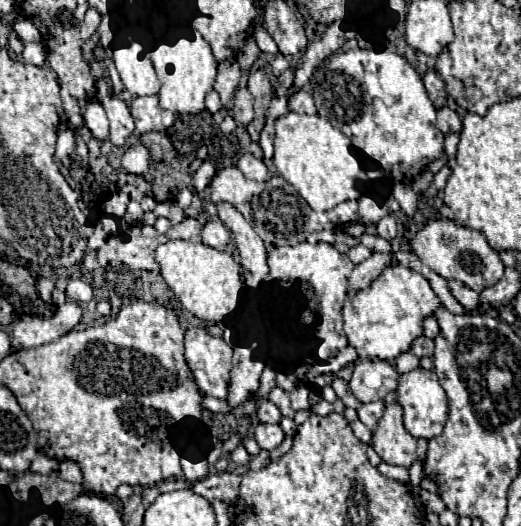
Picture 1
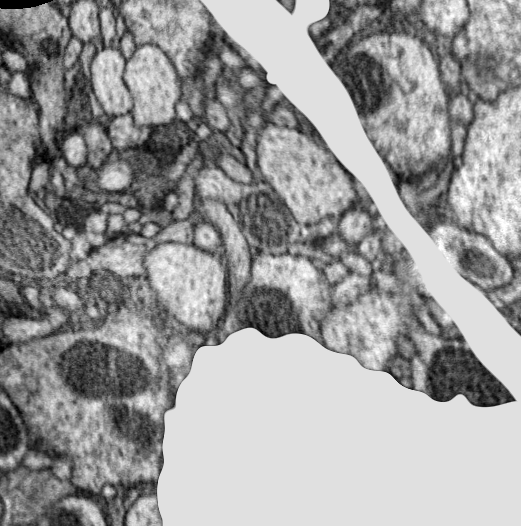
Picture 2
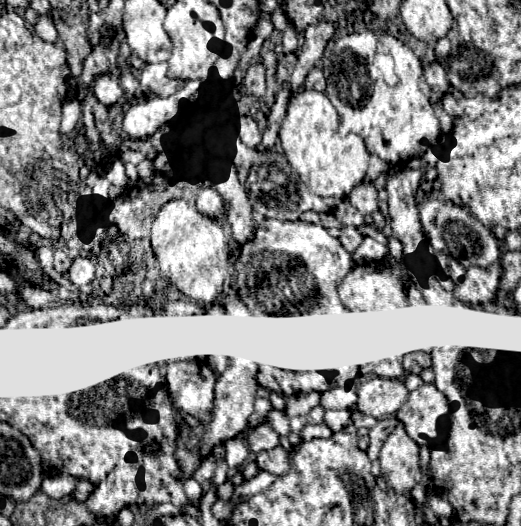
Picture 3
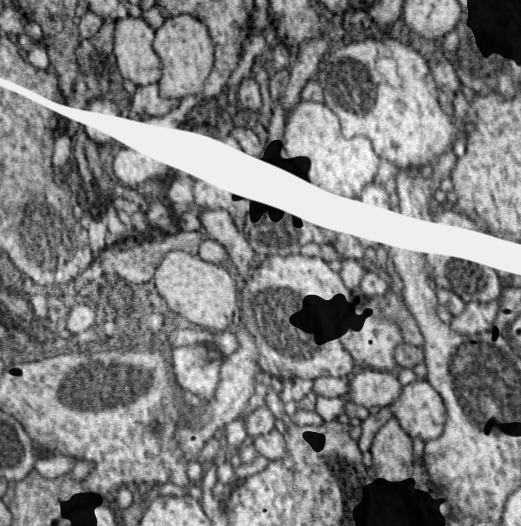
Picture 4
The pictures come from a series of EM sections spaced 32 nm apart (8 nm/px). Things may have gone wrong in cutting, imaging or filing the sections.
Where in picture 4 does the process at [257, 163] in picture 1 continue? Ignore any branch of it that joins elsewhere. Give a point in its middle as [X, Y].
[248, 139]

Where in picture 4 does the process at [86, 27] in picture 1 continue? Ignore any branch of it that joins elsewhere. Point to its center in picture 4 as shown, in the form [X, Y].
[90, 25]

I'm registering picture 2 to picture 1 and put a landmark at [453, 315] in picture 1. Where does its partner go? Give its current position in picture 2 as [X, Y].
[431, 338]

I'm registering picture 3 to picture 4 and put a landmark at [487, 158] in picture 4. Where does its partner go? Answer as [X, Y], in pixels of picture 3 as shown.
[472, 149]

